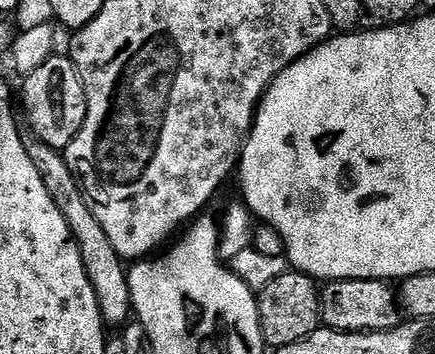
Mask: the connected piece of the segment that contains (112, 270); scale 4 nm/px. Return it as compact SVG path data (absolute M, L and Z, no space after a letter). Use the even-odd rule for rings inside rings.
M31 134L24 136L24 145L26 154L30 154L30 162L34 162L42 182L46 185L46 190L50 190L50 198L54 198L54 206L62 210L62 218L66 218L74 242L80 247L84 268L88 271L88 277L94 286L94 294L98 298L98 310L104 315L105 325L120 323L123 325L133 315L132 291L128 285L128 268L125 261L121 260L118 250L110 246L110 237L106 235L106 230L102 230L102 222L94 218L94 210L90 210L84 191L74 178L63 151L46 146L46 142Z

